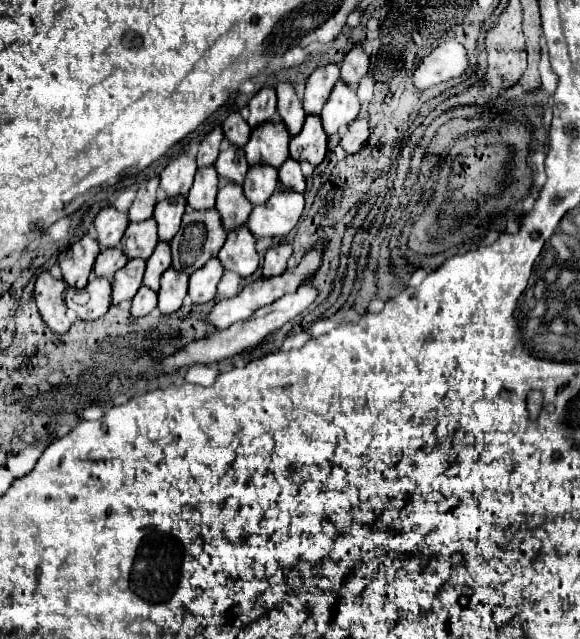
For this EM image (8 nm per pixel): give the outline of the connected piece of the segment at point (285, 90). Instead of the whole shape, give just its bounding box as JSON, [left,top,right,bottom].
[277,82,305,136]

